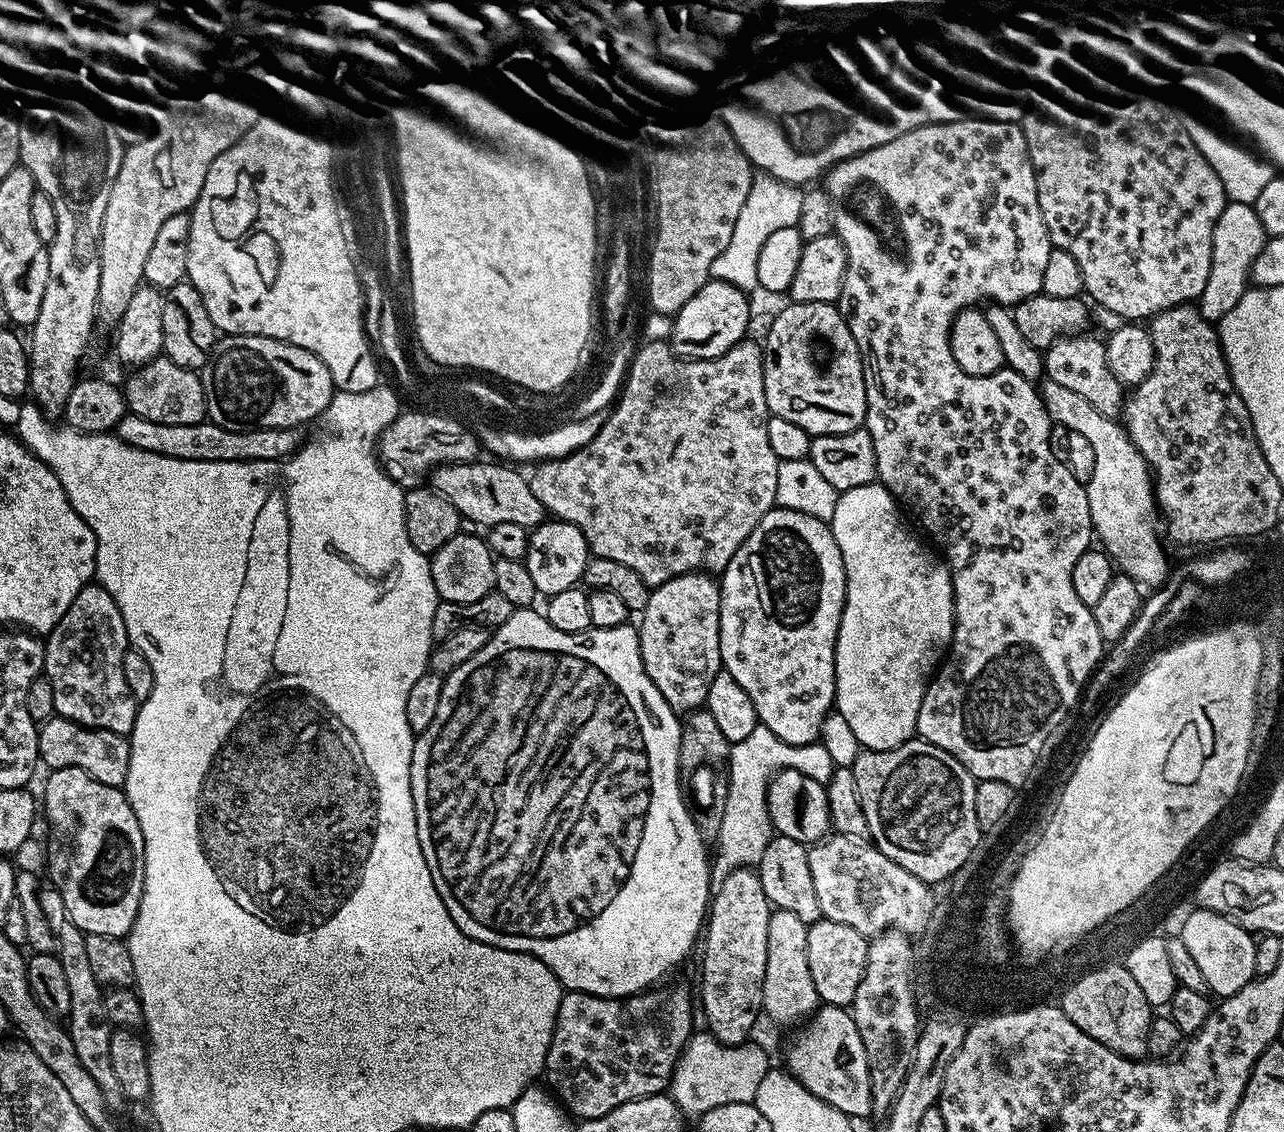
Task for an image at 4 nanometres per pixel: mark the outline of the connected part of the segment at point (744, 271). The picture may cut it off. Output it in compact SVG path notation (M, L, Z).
M767 174L757 175L750 186L750 195L738 214L738 222L734 222L734 235L726 250L714 258L714 266L710 266L711 279L730 282L730 286L745 290L755 289L758 285L758 256L762 254L762 246L766 246L770 234L796 227L798 214L802 214L803 197L804 192L795 184L787 184Z

